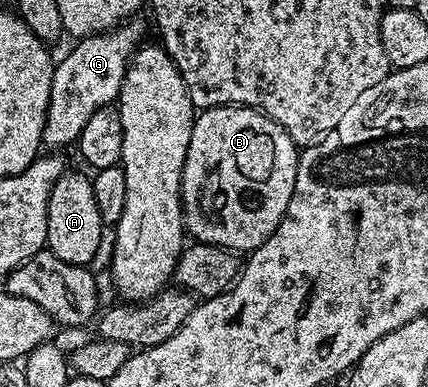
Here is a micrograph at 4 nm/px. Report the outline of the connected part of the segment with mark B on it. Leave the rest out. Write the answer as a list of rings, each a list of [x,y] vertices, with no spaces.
[[[234,106],[201,110],[192,124],[190,149],[186,153],[180,186],[180,205],[184,208],[187,234],[195,242],[225,247],[228,251],[257,251],[288,213],[299,160],[296,143],[285,133],[282,125],[260,111]]]

